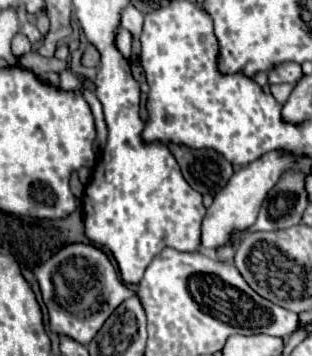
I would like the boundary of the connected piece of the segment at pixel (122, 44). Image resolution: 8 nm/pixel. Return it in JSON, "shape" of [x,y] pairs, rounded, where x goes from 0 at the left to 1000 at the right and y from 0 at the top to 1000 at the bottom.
{"shape":[[[378,79],[378,101],[372,101],[372,135],[391,146],[397,163],[417,163],[417,124],[423,124],[423,101],[404,79]]]}

